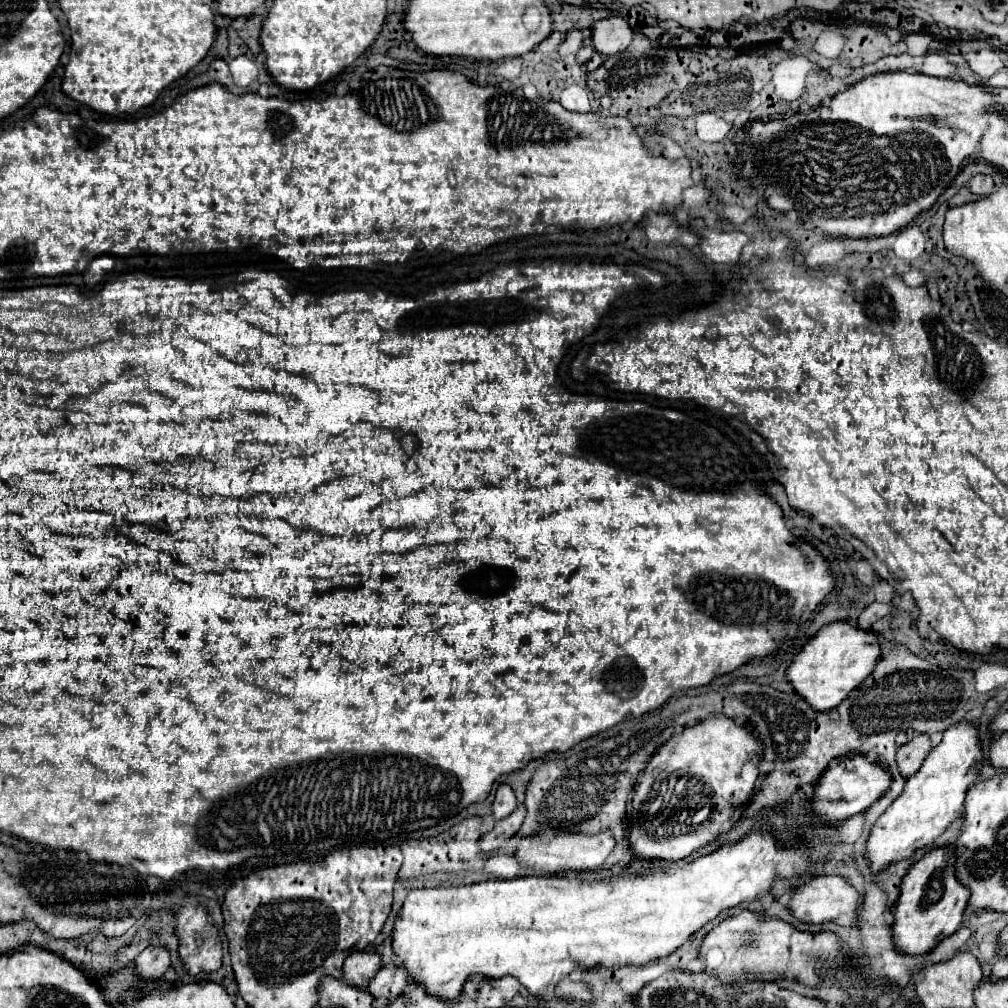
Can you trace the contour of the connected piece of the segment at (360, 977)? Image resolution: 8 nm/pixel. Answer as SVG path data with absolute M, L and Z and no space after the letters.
M356 951L344 963L344 979L358 987L366 987L380 971L382 961L374 951Z

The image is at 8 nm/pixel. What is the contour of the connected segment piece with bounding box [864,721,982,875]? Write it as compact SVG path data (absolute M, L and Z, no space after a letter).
M962 721L944 731L944 739L924 759L922 767L906 781L900 797L878 817L870 829L870 837L864 847L864 859L874 875L880 875L888 865L912 857L914 851L934 843L950 823L962 817L966 789L976 781L982 763L980 741L976 727Z

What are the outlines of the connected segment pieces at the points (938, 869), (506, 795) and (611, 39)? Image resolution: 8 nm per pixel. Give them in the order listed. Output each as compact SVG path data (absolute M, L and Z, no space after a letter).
M948 847L932 849L914 863L902 879L902 891L894 905L892 923L892 941L898 953L924 955L962 925L962 915L968 905L968 889L956 881L956 873L952 873L952 857L956 857L956 853Z
M500 785L496 791L496 799L492 803L492 817L504 819L516 809L516 795L508 785Z
M612 15L592 25L592 45L600 55L616 55L626 51L632 41L632 29L624 17Z

